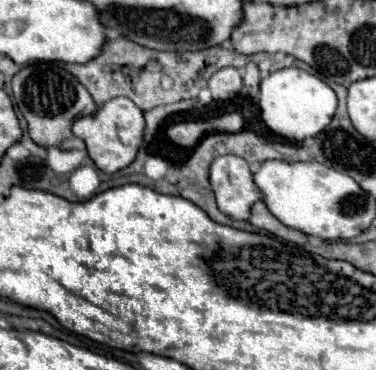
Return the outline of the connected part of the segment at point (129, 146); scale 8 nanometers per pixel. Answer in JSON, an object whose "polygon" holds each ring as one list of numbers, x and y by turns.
{"polygon":[[120,96,120,98,108,100,104,106,100,106,94,116,78,118,74,122,72,130,78,138,82,138,86,142,88,156,94,160,94,164,102,172,114,174,134,162,138,148,144,140,144,126,146,126,146,122,144,122,142,110,130,98]]}

